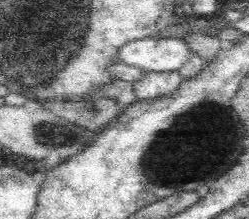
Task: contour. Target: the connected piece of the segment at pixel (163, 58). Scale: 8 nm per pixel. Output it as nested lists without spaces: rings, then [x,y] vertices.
[[[140,38],[126,42],[118,52],[118,60],[129,66],[155,73],[178,71],[191,52],[179,38]]]

